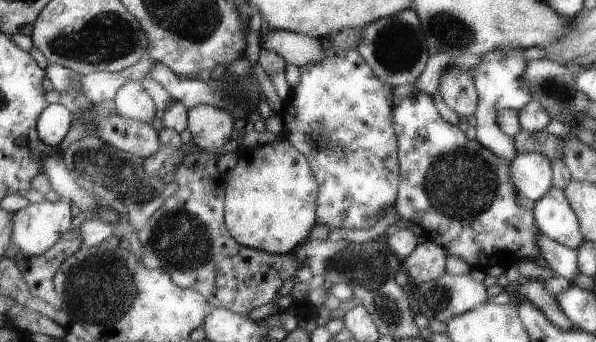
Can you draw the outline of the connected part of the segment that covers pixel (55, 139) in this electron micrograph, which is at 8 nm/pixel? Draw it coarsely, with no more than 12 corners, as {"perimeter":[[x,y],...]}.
{"perimeter":[[53,103],[37,122],[37,135],[56,147],[73,126],[72,109]]}

